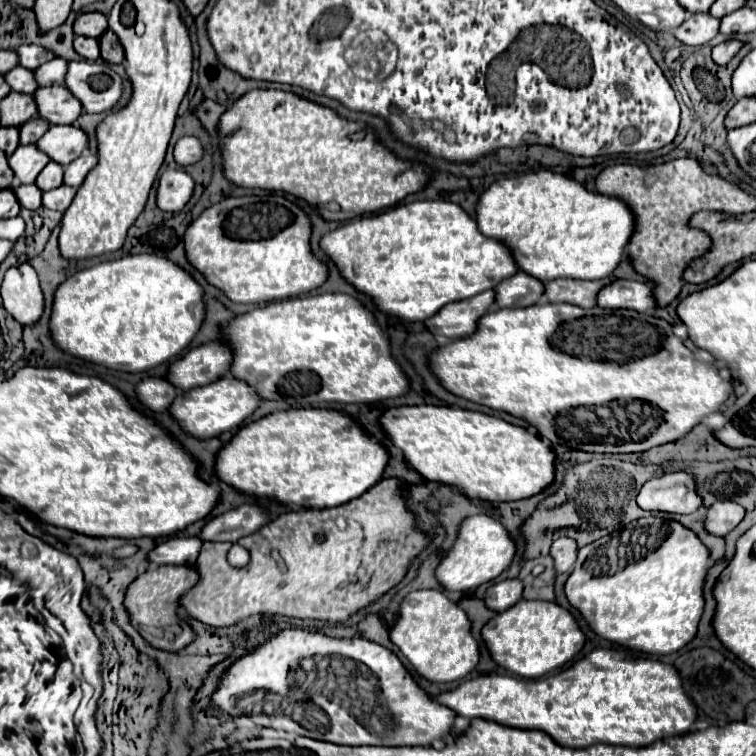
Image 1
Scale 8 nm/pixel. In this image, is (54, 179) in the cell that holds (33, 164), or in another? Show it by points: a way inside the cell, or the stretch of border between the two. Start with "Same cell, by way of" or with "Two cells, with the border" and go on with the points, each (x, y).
Two cells, with the border (35, 184), (37, 177), (41, 174), (41, 171), (43, 171), (43, 169), (52, 160)

